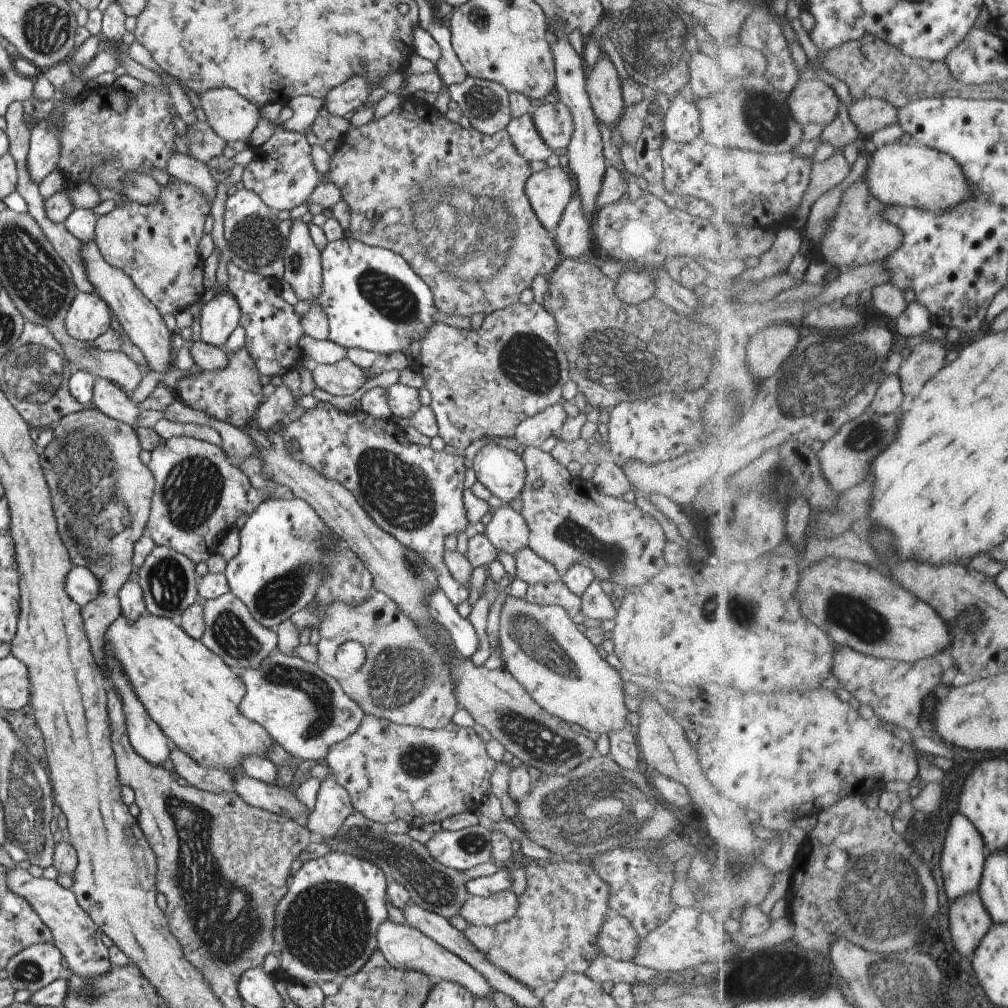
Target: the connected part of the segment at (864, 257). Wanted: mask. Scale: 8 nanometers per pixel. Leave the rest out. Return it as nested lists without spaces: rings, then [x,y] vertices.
[[[865,180],[855,181],[841,196],[836,216],[824,234],[821,245],[811,256],[817,256],[817,259],[823,259],[840,270],[885,260],[902,246],[904,240],[903,232],[884,218],[887,207],[873,196]]]

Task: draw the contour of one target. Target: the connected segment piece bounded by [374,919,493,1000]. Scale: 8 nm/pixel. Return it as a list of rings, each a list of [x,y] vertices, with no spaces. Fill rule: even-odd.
[[[386,919],[377,926],[374,938],[378,952],[391,967],[395,969],[411,969],[431,977],[433,980],[457,984],[461,986],[461,989],[467,990],[474,1000],[491,1000],[493,990],[489,987],[485,978],[480,976],[479,972],[476,972],[468,963],[460,960],[451,952],[438,946],[419,930],[409,927],[407,924],[395,924],[395,922],[389,922]]]

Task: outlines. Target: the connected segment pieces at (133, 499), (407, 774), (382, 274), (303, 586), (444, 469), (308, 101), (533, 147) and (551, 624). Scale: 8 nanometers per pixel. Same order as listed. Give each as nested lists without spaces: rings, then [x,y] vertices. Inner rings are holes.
[[[97,408],[76,409],[72,414],[61,416],[57,428],[53,430],[53,439],[38,451],[38,464],[50,492],[57,535],[71,564],[87,568],[98,583],[98,594],[94,600],[79,607],[79,613],[91,657],[103,674],[106,663],[102,637],[109,624],[120,614],[117,594],[134,568],[131,563],[133,542],[145,532],[154,481],[138,458],[141,448],[135,428],[104,416]]]
[[[364,715],[350,736],[331,744],[323,762],[334,782],[348,793],[353,811],[373,823],[404,820],[410,827],[441,823],[445,818],[476,811],[477,802],[481,802],[490,790],[489,778],[495,766],[486,754],[485,742],[472,728],[459,728],[449,722],[443,729],[426,730],[412,725],[397,725],[372,715]]]
[[[345,236],[325,244],[320,252],[320,268],[322,284],[318,304],[327,317],[327,339],[345,350],[355,348],[387,356],[392,352],[402,352],[409,342],[418,342],[428,327],[437,323],[431,318],[436,309],[433,308],[429,288],[413,273],[401,256],[389,252],[388,249],[371,247]]]
[[[294,497],[290,500],[269,499],[259,504],[247,517],[241,530],[238,530],[238,552],[226,562],[224,576],[229,592],[247,608],[248,614],[257,624],[276,630],[281,622],[302,610],[314,598],[324,575],[322,568],[328,564],[320,562],[322,552],[329,548],[323,547],[320,540],[323,537],[328,539],[331,533],[303,500]]]
[[[318,402],[318,404],[313,409],[306,410],[303,412],[297,420],[293,422],[285,421],[283,423],[283,428],[277,432],[281,437],[284,438],[286,444],[288,445],[289,453],[292,454],[292,458],[296,459],[300,463],[304,463],[313,467],[316,471],[319,471],[324,477],[328,479],[334,479],[336,482],[339,482],[358,502],[361,509],[373,520],[373,523],[381,528],[384,532],[387,532],[390,536],[393,536],[397,542],[401,545],[404,545],[406,548],[413,550],[417,553],[418,556],[421,556],[423,560],[429,563],[430,568],[433,570],[435,579],[438,583],[438,588],[440,592],[449,600],[449,603],[456,608],[458,604],[461,604],[468,597],[468,590],[457,583],[452,577],[451,574],[447,571],[447,568],[442,562],[443,550],[443,539],[448,534],[456,536],[456,533],[459,531],[471,533],[471,530],[466,525],[465,510],[462,504],[462,491],[463,488],[463,479],[464,471],[466,470],[462,464],[462,455],[461,454],[447,454],[447,452],[440,451],[434,452],[429,446],[419,446],[417,444],[410,444],[404,438],[403,430],[399,428],[395,423],[388,422],[386,420],[373,420],[370,416],[365,415],[353,415],[347,414],[341,410],[337,410],[331,404]]]
[[[310,95],[293,96],[286,106],[291,109],[292,116],[283,123],[281,128],[303,135],[307,128],[323,111],[324,100]]]
[[[529,113],[511,118],[504,131],[517,155],[527,163],[545,161],[552,154],[534,130]]]
[[[506,592],[499,612],[499,634],[501,666],[525,690],[525,693],[546,713],[579,729],[584,733],[609,733],[628,728],[624,721],[629,712],[624,706],[621,686],[627,676],[616,672],[603,658],[603,654],[590,644],[580,627],[576,626],[563,608],[558,605],[534,604],[524,599],[513,598]]]

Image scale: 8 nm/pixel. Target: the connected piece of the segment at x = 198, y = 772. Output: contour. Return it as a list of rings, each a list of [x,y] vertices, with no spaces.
[[[176,747],[169,758],[175,769],[174,776],[183,778],[188,785],[213,793],[232,791],[232,774],[228,771],[200,766]]]

